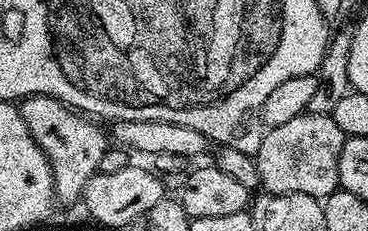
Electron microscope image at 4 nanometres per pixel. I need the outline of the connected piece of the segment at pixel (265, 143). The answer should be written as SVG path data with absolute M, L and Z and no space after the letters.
M309 111L296 115L296 119L284 123L281 127L266 129L256 154L262 189L267 194L294 193L325 199L337 193L340 179L340 155L346 136L336 127L330 115L316 115Z

